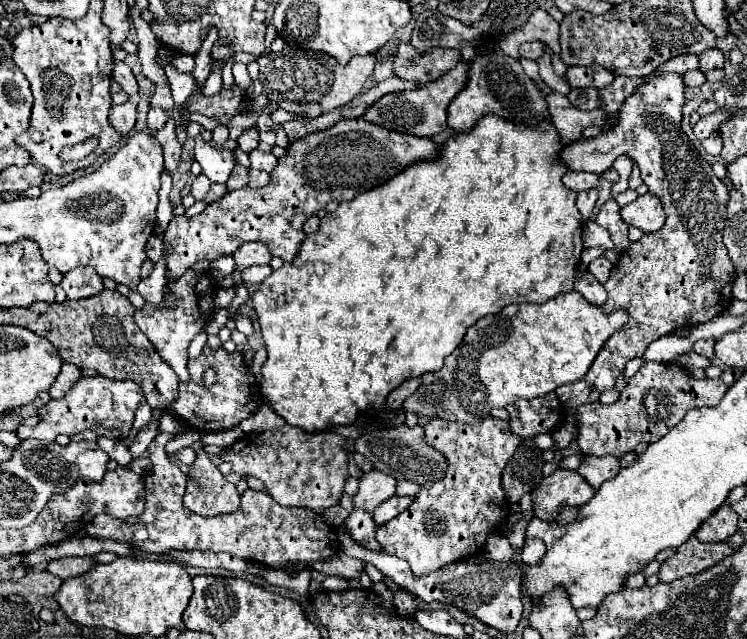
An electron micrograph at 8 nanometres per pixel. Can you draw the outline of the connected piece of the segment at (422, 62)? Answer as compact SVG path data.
M400 44L398 54L394 58L394 74L424 86L428 82L438 80L458 62L460 62L458 50L440 48L440 50L432 50L432 54L422 54L420 58L416 58L416 54L412 54L410 44Z

